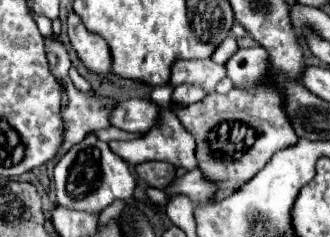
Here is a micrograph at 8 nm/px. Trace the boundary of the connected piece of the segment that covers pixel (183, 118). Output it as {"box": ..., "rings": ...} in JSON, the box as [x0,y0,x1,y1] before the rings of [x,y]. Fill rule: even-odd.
{"box":[176,86,298,200],"rings":[[[258,86],[254,90],[232,90],[228,94],[212,94],[212,96],[206,96],[204,100],[196,102],[196,104],[190,104],[190,108],[180,108],[176,110],[176,116],[178,120],[182,122],[182,126],[192,132],[194,140],[196,140],[196,160],[198,160],[198,168],[202,170],[202,174],[212,180],[216,186],[218,186],[218,192],[210,198],[210,200],[224,200],[228,196],[232,196],[234,192],[238,192],[244,184],[248,184],[268,162],[270,158],[278,152],[278,150],[284,150],[284,148],[290,148],[298,142],[292,126],[288,124],[288,118],[284,116],[284,110],[282,110],[282,94],[272,88],[272,86]],[[224,120],[240,120],[240,122],[246,122],[250,126],[256,128],[256,142],[252,148],[248,148],[238,160],[232,158],[214,158],[212,152],[210,152],[210,146],[208,146],[208,134],[210,130],[224,122]]]}

